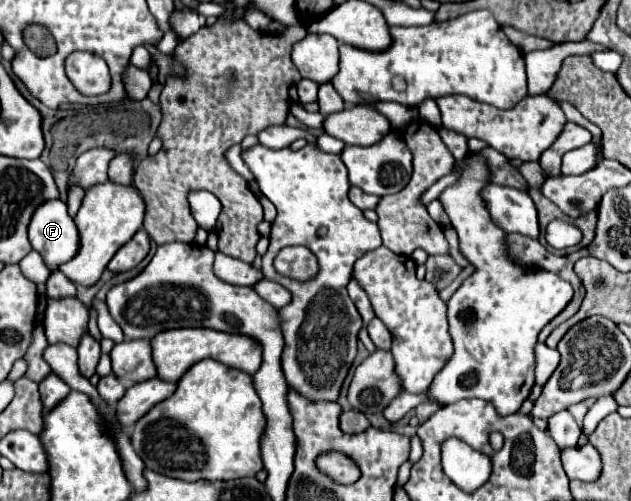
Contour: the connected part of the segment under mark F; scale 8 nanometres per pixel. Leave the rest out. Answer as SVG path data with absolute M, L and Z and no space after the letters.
M61 200L43 202L31 218L29 240L33 250L41 252L49 270L57 270L59 264L71 260L77 254L77 228L67 214L67 204Z

